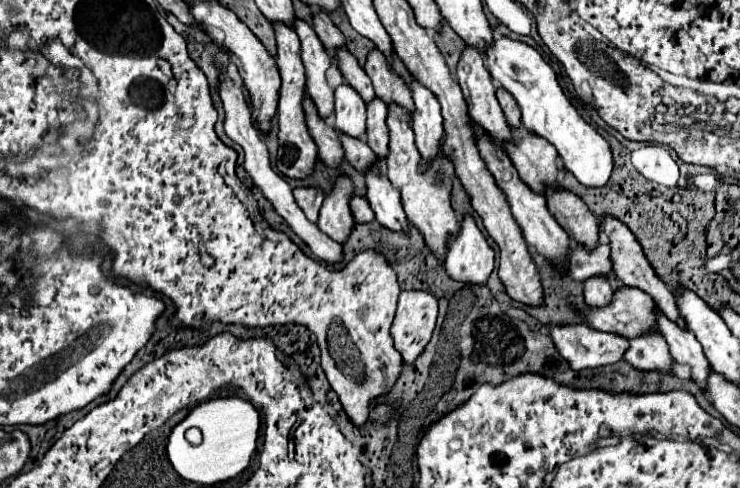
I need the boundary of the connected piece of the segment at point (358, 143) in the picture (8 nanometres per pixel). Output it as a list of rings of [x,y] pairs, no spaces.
[[[338,132],[338,136],[340,136],[342,146],[346,150],[346,156],[344,158],[348,160],[348,164],[352,168],[356,168],[358,172],[362,172],[362,170],[366,170],[366,166],[370,166],[370,162],[374,162],[376,154],[370,150],[370,146],[364,140],[354,140],[354,138],[344,136],[340,132]]]

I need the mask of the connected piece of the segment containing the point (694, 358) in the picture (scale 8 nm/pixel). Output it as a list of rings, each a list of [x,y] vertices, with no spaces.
[[[658,312],[658,324],[664,340],[670,346],[670,354],[676,364],[688,364],[692,368],[692,380],[698,384],[702,392],[706,392],[706,380],[710,374],[710,364],[702,354],[702,344],[694,338],[690,330],[680,328],[676,322],[670,322],[662,312]]]

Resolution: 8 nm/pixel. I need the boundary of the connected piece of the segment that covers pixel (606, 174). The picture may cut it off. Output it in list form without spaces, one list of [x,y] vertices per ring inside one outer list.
[[[510,38],[494,40],[492,46],[484,52],[484,58],[492,78],[496,78],[518,102],[524,128],[548,140],[558,150],[564,168],[572,172],[582,186],[590,188],[606,186],[614,170],[610,144],[594,130],[594,126],[590,126],[578,114],[578,110],[566,98],[566,94],[558,84],[554,68],[534,48]]]

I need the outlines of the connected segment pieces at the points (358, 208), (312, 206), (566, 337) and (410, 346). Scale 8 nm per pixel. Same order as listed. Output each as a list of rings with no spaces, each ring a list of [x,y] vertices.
[[[354,196],[350,200],[350,212],[354,216],[354,222],[358,224],[370,224],[374,220],[374,212],[370,210],[366,198],[360,198],[360,196]]]
[[[296,188],[294,200],[298,202],[298,206],[306,214],[306,218],[310,218],[310,222],[318,222],[318,212],[320,212],[320,206],[324,200],[324,196],[318,188]]]
[[[552,326],[550,336],[560,356],[572,370],[600,368],[624,360],[622,354],[630,348],[628,340],[618,334],[596,332],[588,326]]]
[[[408,290],[400,294],[396,318],[392,322],[394,348],[402,354],[406,364],[412,364],[430,342],[438,316],[438,302],[432,294],[422,290]]]

